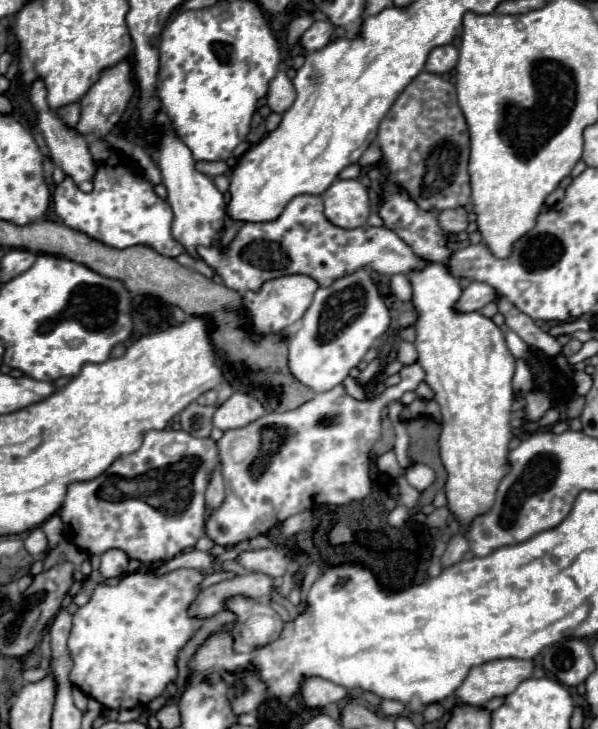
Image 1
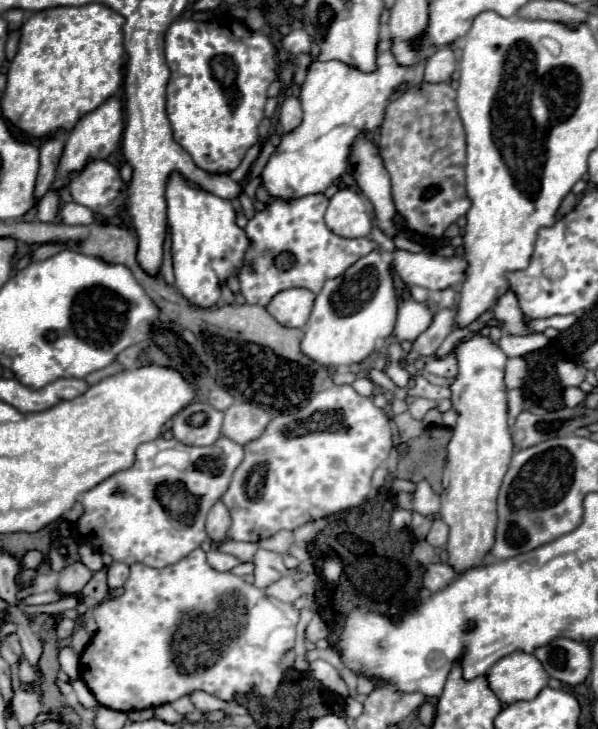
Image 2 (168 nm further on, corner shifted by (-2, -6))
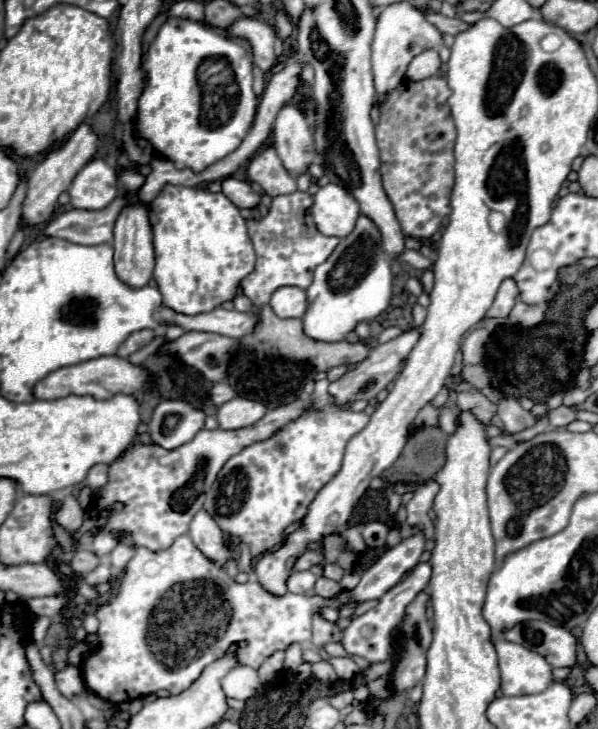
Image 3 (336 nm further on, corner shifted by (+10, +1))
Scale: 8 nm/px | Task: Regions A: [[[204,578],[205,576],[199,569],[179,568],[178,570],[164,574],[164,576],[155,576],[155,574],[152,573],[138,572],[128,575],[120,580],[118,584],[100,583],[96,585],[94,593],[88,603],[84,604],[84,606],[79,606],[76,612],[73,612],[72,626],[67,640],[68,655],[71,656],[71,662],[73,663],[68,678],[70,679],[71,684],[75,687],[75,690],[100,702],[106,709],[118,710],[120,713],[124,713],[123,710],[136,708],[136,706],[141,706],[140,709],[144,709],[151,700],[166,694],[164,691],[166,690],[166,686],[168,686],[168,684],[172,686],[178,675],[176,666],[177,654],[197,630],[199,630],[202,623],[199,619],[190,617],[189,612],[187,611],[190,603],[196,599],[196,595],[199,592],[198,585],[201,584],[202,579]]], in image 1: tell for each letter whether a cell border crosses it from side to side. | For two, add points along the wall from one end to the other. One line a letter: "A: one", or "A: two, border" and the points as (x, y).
A: one

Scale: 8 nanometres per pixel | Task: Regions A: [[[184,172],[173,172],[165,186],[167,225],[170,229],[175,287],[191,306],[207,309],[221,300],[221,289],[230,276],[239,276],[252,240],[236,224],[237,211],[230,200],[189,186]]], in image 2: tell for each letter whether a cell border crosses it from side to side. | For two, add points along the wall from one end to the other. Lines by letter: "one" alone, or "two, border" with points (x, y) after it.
A: one

